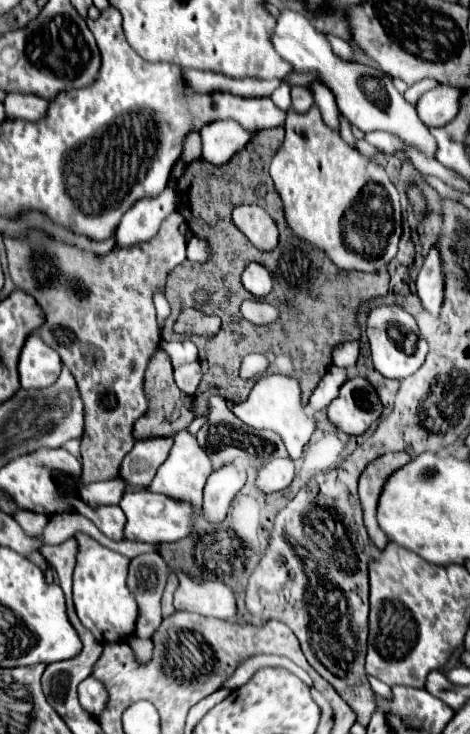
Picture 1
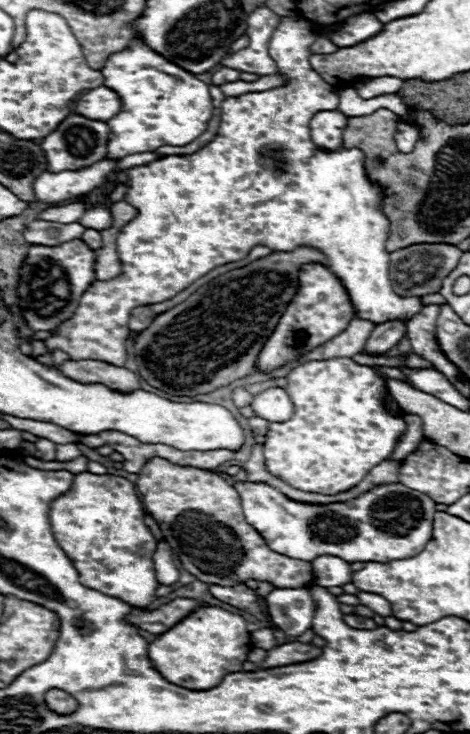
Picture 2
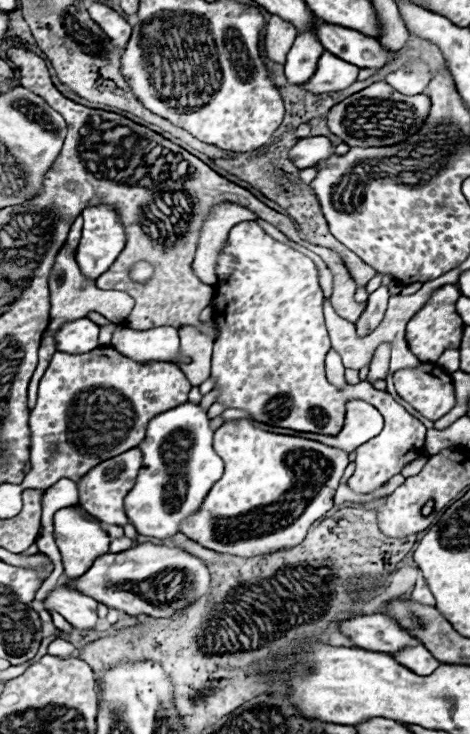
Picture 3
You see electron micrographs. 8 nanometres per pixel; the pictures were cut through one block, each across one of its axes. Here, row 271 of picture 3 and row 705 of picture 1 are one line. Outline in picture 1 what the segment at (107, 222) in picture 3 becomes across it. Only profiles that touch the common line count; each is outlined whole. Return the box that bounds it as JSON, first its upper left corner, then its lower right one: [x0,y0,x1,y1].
[78,676,108,718]

